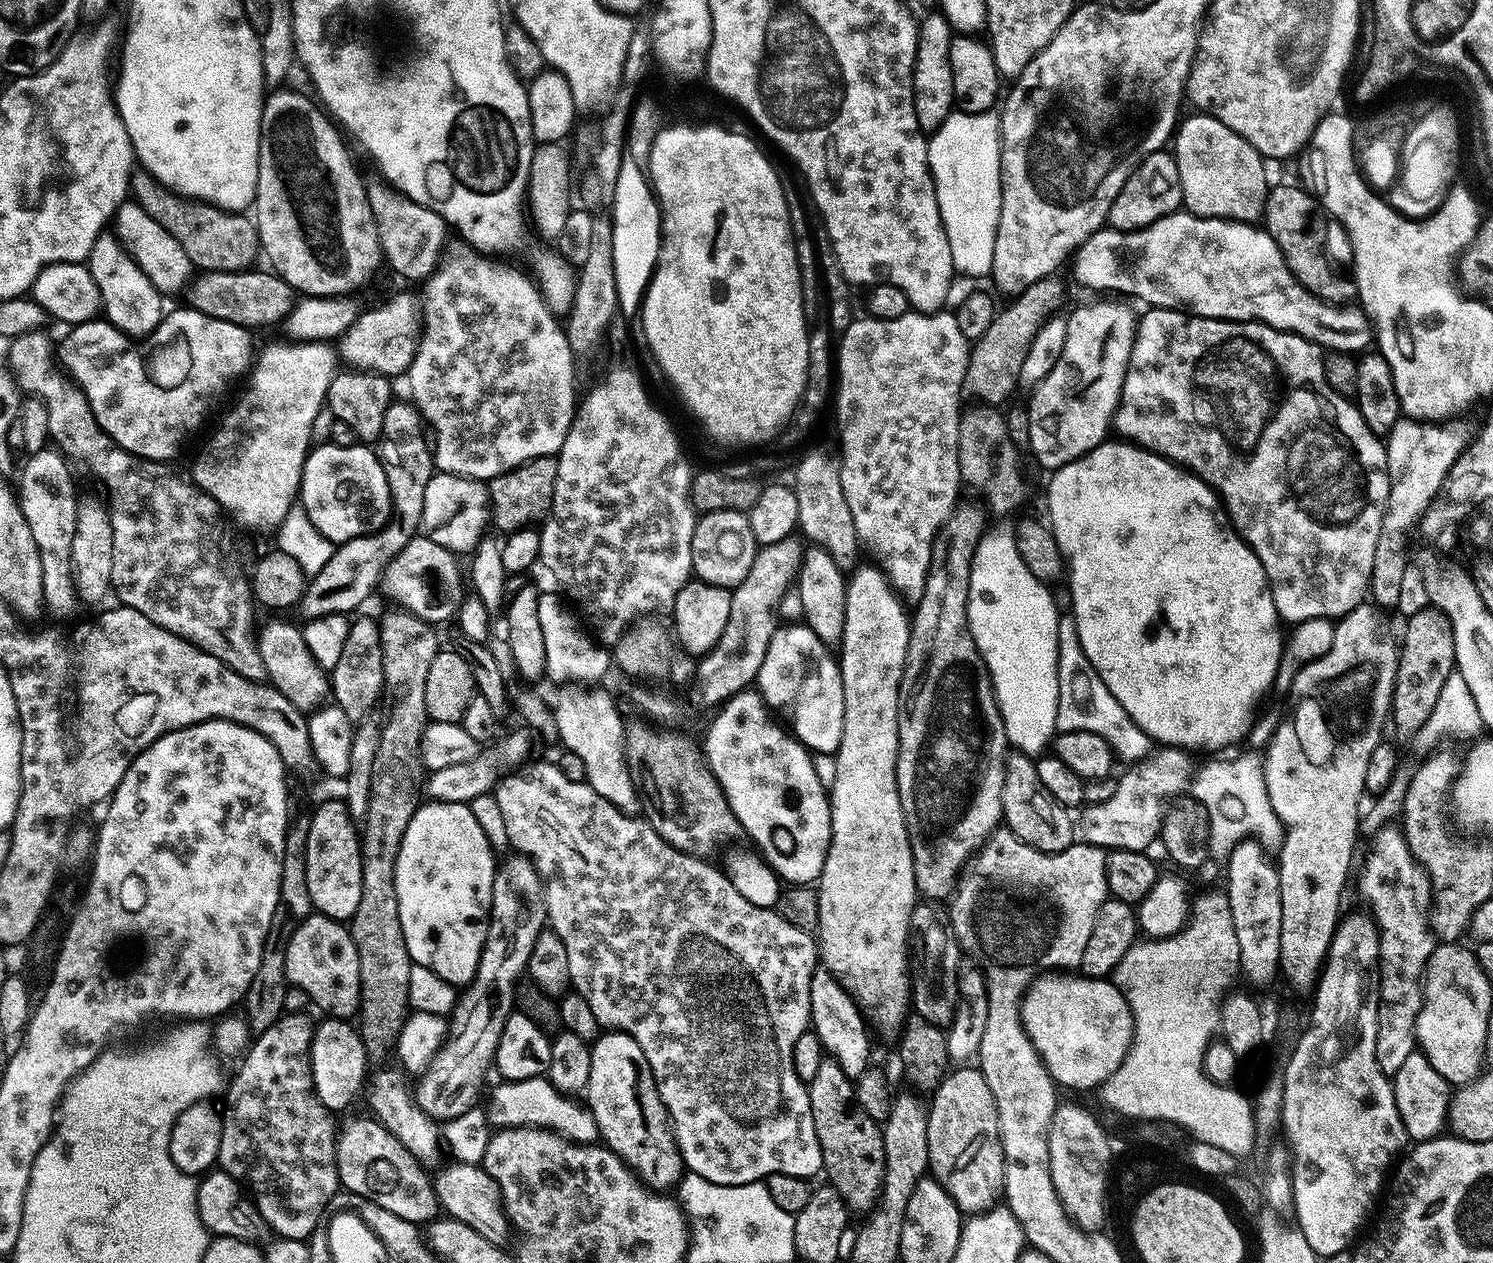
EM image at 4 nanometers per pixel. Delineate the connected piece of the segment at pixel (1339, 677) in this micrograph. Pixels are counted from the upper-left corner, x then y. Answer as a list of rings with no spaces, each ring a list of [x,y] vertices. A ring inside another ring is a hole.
[[[1365,602],[1359,604],[1350,614],[1339,617],[1335,621],[1333,630],[1333,645],[1326,654],[1323,654],[1316,661],[1305,665],[1298,670],[1297,677],[1294,678],[1290,700],[1296,703],[1296,709],[1292,716],[1284,716],[1279,721],[1272,740],[1269,741],[1266,751],[1262,756],[1264,765],[1264,777],[1266,778],[1266,790],[1270,794],[1270,806],[1274,806],[1274,814],[1278,814],[1280,823],[1284,825],[1284,843],[1278,849],[1278,867],[1280,870],[1280,889],[1282,890],[1282,934],[1284,935],[1283,952],[1320,952],[1325,960],[1328,958],[1329,950],[1332,946],[1332,936],[1336,933],[1336,926],[1341,919],[1340,916],[1340,895],[1344,892],[1344,887],[1349,887],[1348,867],[1352,864],[1352,855],[1356,852],[1356,834],[1358,835],[1358,825],[1361,823],[1362,807],[1360,808],[1360,795],[1365,795],[1366,789],[1366,766],[1370,766],[1370,758],[1374,754],[1376,747],[1385,739],[1385,726],[1389,723],[1392,711],[1392,695],[1395,690],[1396,675],[1400,664],[1400,651],[1397,641],[1394,642],[1388,637],[1388,624],[1384,621],[1385,613],[1381,611],[1375,603]]]

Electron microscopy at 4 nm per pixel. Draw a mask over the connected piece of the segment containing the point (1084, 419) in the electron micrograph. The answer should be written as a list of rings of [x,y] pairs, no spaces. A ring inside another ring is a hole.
[[[1096,298],[1093,304],[1084,304],[1072,313],[1067,313],[1066,342],[1062,347],[1061,357],[1050,374],[1031,389],[1032,400],[1027,401],[1030,418],[1027,447],[1032,448],[1037,462],[1047,470],[1066,466],[1109,439],[1108,428],[1110,432],[1116,418],[1116,408],[1120,405],[1120,397],[1124,395],[1124,379],[1128,373],[1132,347],[1136,342],[1138,316],[1132,313],[1128,304],[1131,303],[1120,298]]]

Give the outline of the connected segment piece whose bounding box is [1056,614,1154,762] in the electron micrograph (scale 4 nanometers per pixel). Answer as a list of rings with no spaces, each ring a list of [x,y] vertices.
[[[1071,614],[1060,617],[1058,626],[1058,718],[1056,726],[1060,732],[1089,732],[1098,734],[1112,747],[1113,753],[1127,762],[1144,759],[1153,751],[1154,741],[1122,710],[1118,698],[1106,690],[1106,682],[1098,678],[1082,642],[1078,642],[1078,626]]]

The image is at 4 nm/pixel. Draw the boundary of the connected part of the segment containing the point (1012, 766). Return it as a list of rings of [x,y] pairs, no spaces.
[[[1013,751],[1011,755],[1005,759],[1004,762],[1004,785],[1002,786],[1002,810],[1004,811],[1002,820],[1006,825],[1007,831],[1014,833],[1019,840],[1026,842],[1030,846],[1034,846],[1039,852],[1061,852],[1066,850],[1069,846],[1074,843],[1074,836],[1072,836],[1072,824],[1074,828],[1074,820],[1071,820],[1069,809],[1065,808],[1064,805],[1057,802],[1054,798],[1054,794],[1050,794],[1050,790],[1046,790],[1046,786],[1042,786],[1042,781],[1038,778],[1038,770],[1036,769],[1036,760],[1031,756],[1026,756],[1022,752]]]

